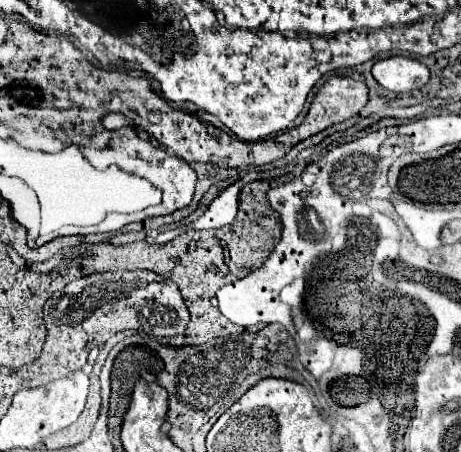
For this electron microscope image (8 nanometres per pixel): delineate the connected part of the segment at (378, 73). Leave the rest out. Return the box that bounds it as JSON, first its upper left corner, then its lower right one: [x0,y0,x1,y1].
[372,56,430,92]

